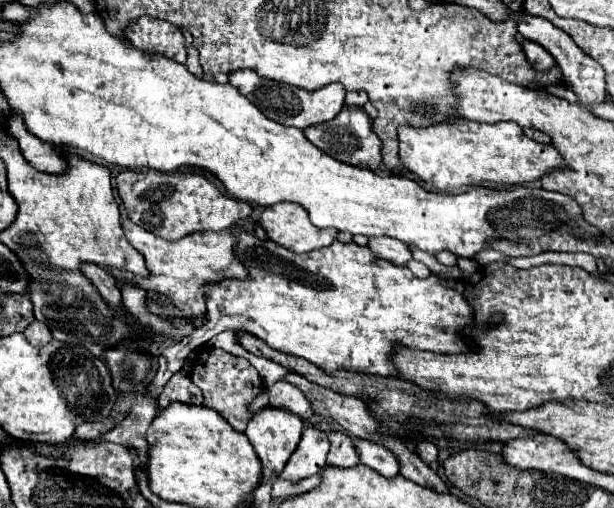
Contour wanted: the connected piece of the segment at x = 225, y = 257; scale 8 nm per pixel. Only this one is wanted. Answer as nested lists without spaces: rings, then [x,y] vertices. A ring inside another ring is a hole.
[[[124,220],[122,228],[126,232],[128,242],[144,256],[146,266],[150,270],[150,278],[138,278],[126,270],[114,274],[132,280],[136,286],[148,290],[148,292],[160,292],[168,296],[176,308],[182,310],[182,314],[188,320],[204,318],[206,316],[206,296],[204,296],[204,286],[212,282],[224,282],[224,280],[248,280],[248,270],[246,266],[234,256],[234,246],[238,244],[238,238],[230,230],[222,232],[212,232],[212,230],[200,230],[192,232],[176,242],[162,240],[148,230],[134,226],[134,222]]]

